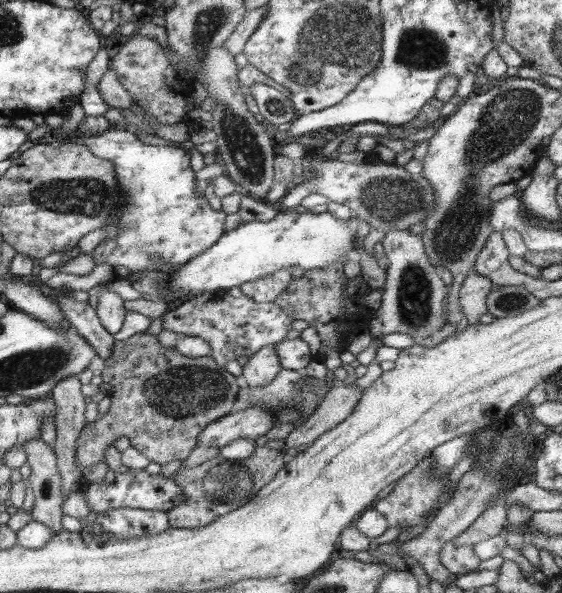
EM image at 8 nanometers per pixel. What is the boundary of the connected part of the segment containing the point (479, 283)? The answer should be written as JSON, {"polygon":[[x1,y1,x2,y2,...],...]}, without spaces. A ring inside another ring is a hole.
{"polygon":[[475,268,468,272,460,288,460,305,470,326,480,324,479,317,488,312,486,300,494,286,487,276,477,274]]}

